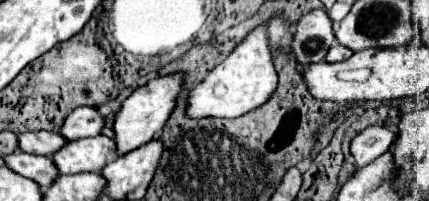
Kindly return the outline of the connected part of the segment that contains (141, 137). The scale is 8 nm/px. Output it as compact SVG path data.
M177 71L177 73L171 73L171 75L165 75L165 77L157 77L153 81L149 81L147 85L135 89L121 105L117 117L115 117L115 135L117 135L117 153L123 155L123 153L129 153L133 149L137 149L139 145L151 141L167 123L171 111L175 109L177 105L177 97L185 85L185 77L187 73L183 71Z

